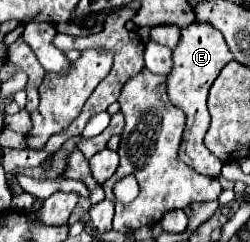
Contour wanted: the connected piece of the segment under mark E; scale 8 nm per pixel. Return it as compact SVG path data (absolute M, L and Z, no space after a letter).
M192 24L186 30L182 30L182 40L174 50L174 68L172 68L172 74L166 78L170 104L180 108L186 116L186 128L184 128L184 136L182 136L178 156L190 168L200 168L200 174L206 174L206 176L212 176L212 178L220 176L222 162L212 152L208 152L208 148L202 144L202 138L204 138L204 134L210 126L206 96L208 96L208 90L210 90L212 82L220 74L220 70L232 58L234 56L226 46L224 36L216 28L212 28L208 24Z

